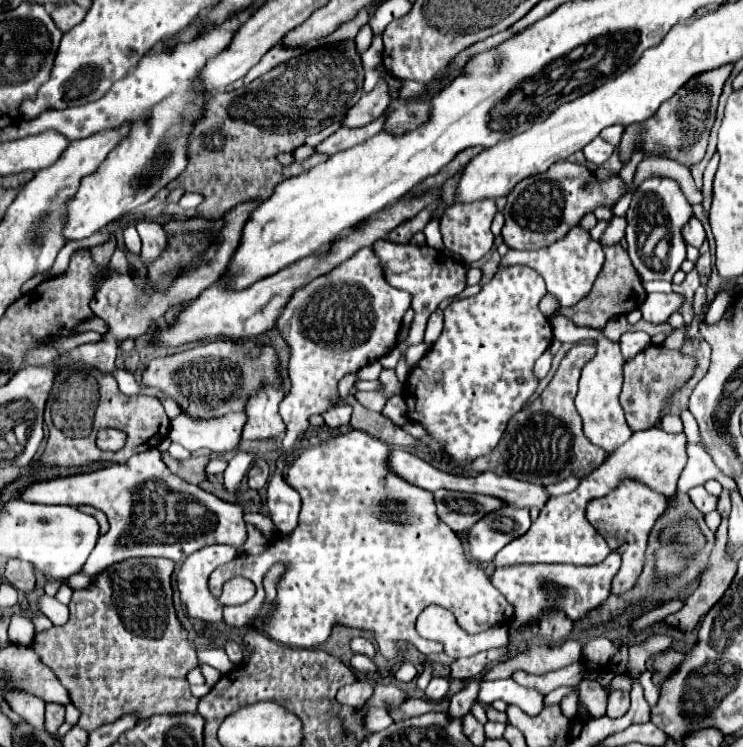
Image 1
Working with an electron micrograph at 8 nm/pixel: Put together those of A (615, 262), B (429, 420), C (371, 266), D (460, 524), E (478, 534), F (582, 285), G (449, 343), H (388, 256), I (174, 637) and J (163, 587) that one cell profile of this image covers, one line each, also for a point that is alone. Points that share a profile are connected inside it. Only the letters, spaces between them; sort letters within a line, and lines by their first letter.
A
B G
C
D
E
F
H
I J

